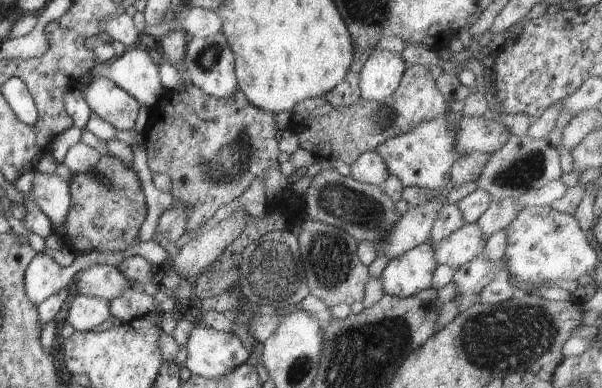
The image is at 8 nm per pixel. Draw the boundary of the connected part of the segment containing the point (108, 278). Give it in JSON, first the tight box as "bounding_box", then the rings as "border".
{"bounding_box":[71,265,135,301],"border":[[[93,265],[86,267],[82,271],[79,271],[78,274],[75,274],[75,278],[73,278],[71,282],[74,279],[78,295],[99,297],[107,299],[108,301],[113,300],[113,298],[117,298],[117,296],[119,296],[119,292],[125,292],[125,290],[129,290],[129,288],[135,288],[128,273],[124,270],[119,271],[118,268],[113,268],[113,266]]]}

